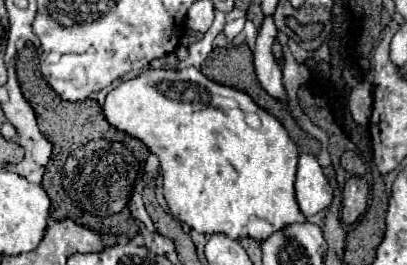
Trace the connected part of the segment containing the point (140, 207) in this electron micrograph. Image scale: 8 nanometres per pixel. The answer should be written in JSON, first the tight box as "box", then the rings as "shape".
{"box":[128,190,154,230],"shape":[[[134,190],[134,192],[132,192],[132,198],[130,198],[128,208],[130,208],[130,214],[132,214],[136,220],[140,220],[148,230],[154,230],[154,224],[152,224],[150,216],[148,216],[148,212],[146,212],[144,204],[142,204],[142,194],[140,194],[138,190]]]}

